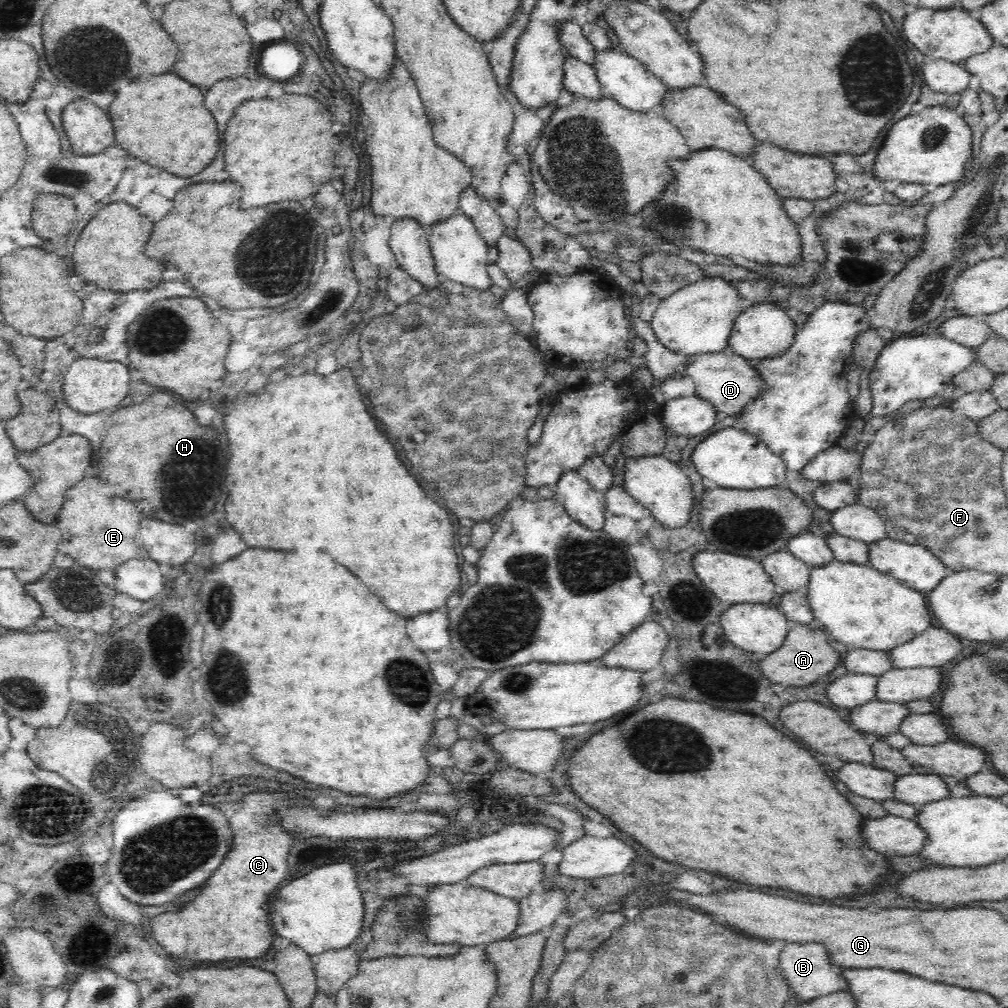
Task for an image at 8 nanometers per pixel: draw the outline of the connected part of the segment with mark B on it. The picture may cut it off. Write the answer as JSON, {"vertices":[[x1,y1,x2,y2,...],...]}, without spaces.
{"vertices":[[786,944,786,948,781,948,779,954,776,966,780,968,782,979,784,983,788,983,790,995,794,996,796,1001,804,1003,845,990,844,978,840,976,842,968,832,965,828,953,824,948,820,948,820,944]]}

